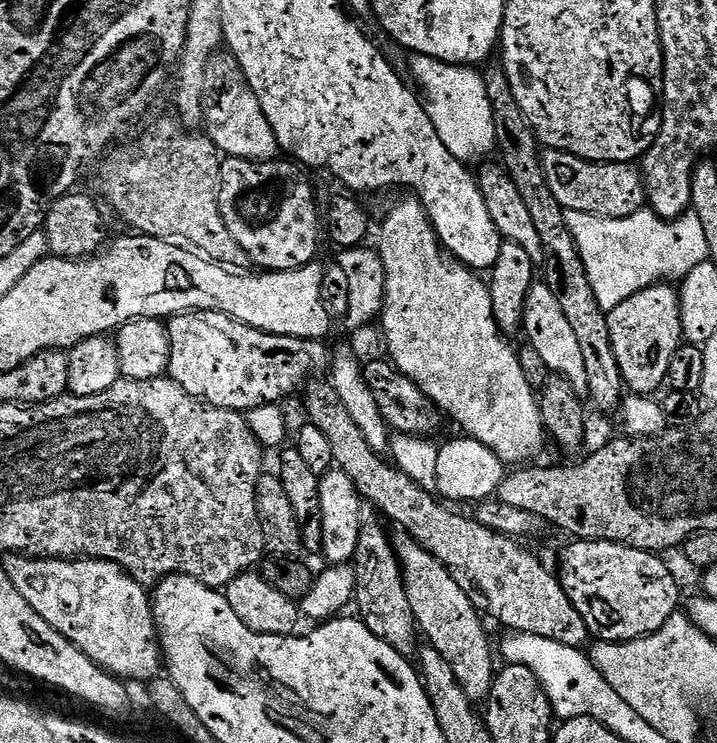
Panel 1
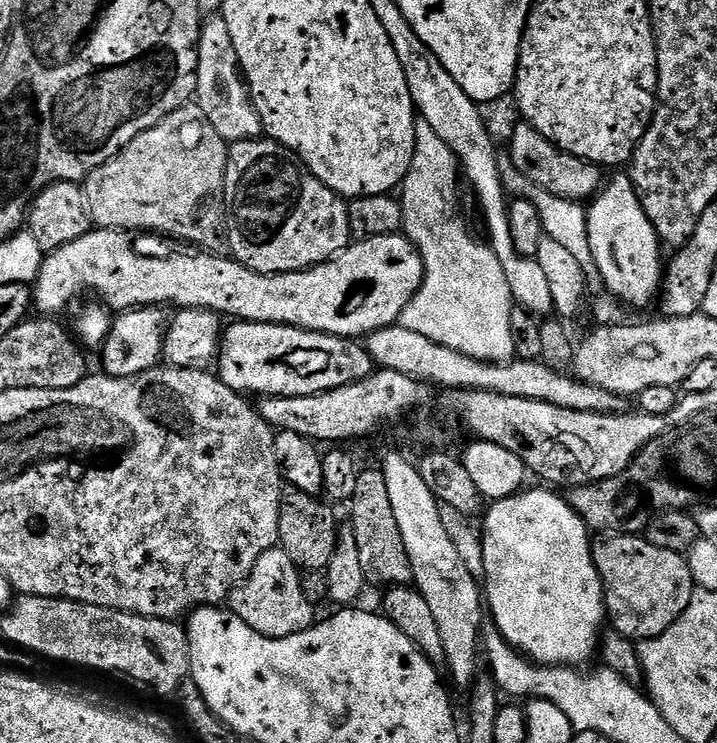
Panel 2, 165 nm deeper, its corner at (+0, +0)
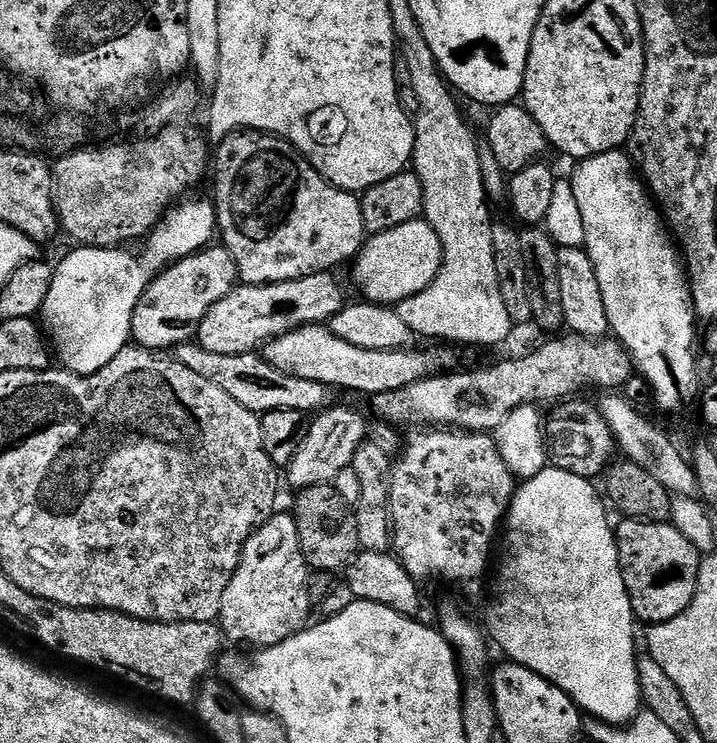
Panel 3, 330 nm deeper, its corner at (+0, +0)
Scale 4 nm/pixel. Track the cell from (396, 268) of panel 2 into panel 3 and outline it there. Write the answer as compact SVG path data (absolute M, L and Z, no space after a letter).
M411 220L394 230L375 233L360 249L351 265L352 276L365 301L398 306L406 298L426 290L440 272L444 247L427 220Z

